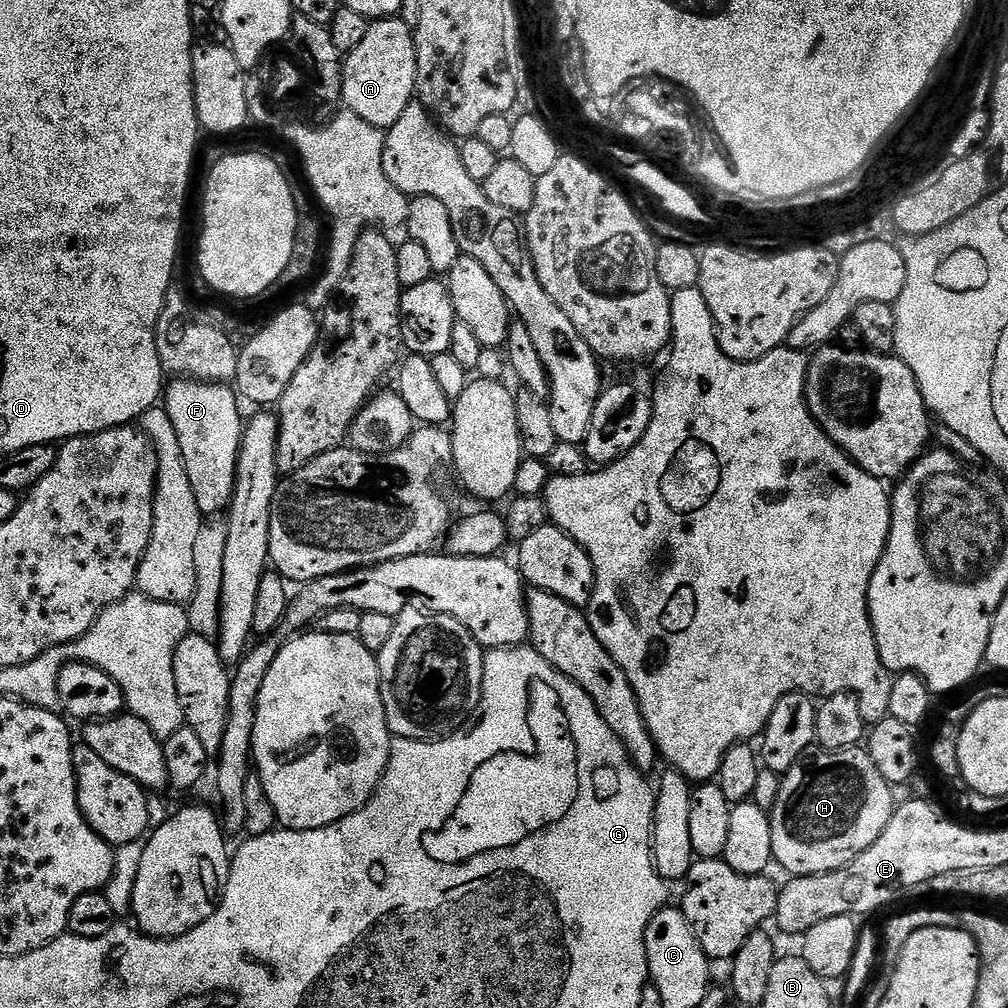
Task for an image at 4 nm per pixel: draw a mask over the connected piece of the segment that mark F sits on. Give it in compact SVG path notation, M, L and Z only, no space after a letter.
M176 378L165 387L162 406L170 414L170 422L178 434L182 462L186 462L186 474L190 477L200 515L216 518L227 513L236 485L238 454L246 423L245 417L240 417L242 404L235 391L228 384L205 384L203 380Z

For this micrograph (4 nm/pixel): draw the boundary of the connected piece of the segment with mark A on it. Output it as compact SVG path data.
M399 18L371 21L366 34L362 37L362 43L354 46L354 50L343 57L342 63L343 107L349 112L358 114L358 118L362 118L362 122L370 126L381 130L392 128L394 122L402 118L406 106L413 103L416 95L416 37L413 28L406 26L406 22L402 22Z

